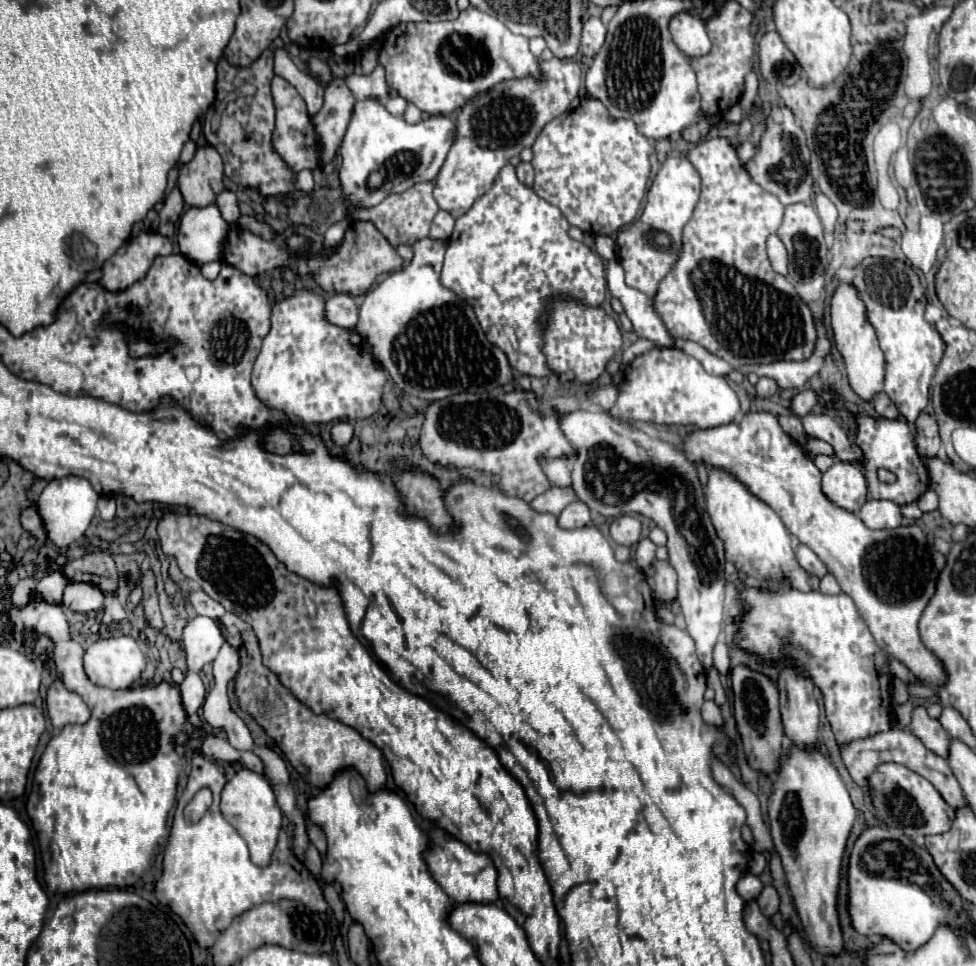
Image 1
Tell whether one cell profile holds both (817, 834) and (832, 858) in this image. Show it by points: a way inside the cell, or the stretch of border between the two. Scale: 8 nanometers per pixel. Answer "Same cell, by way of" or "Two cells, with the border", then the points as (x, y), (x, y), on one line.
Same cell, by way of (827, 843)

